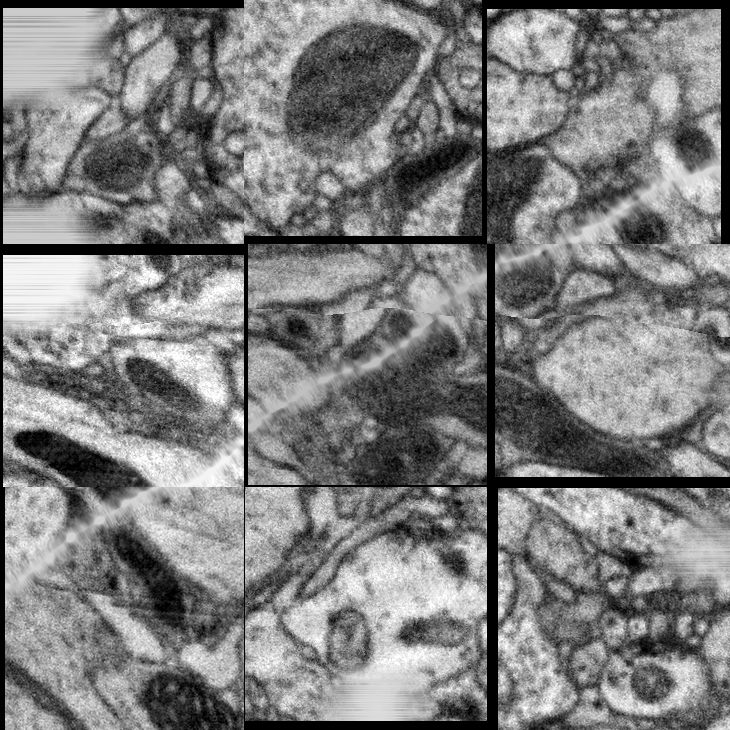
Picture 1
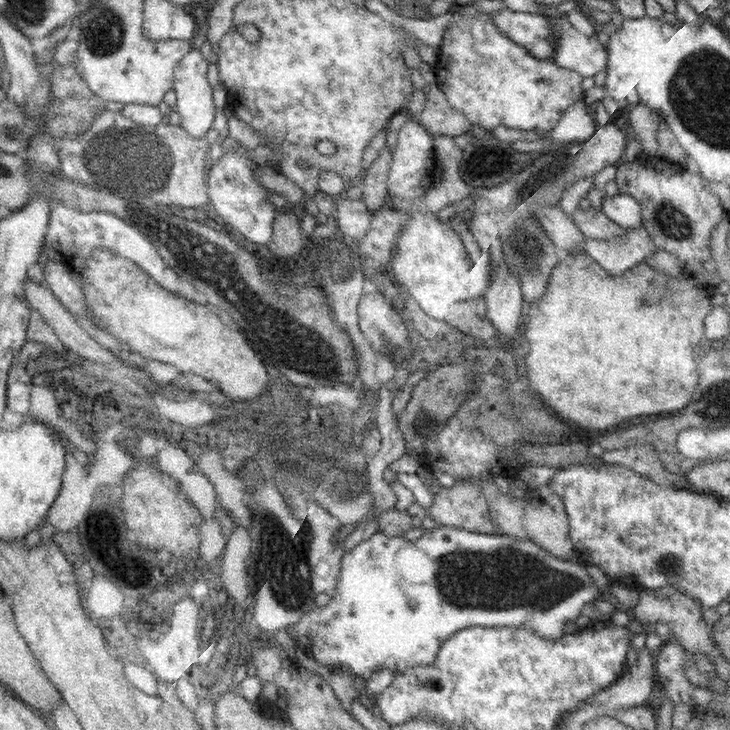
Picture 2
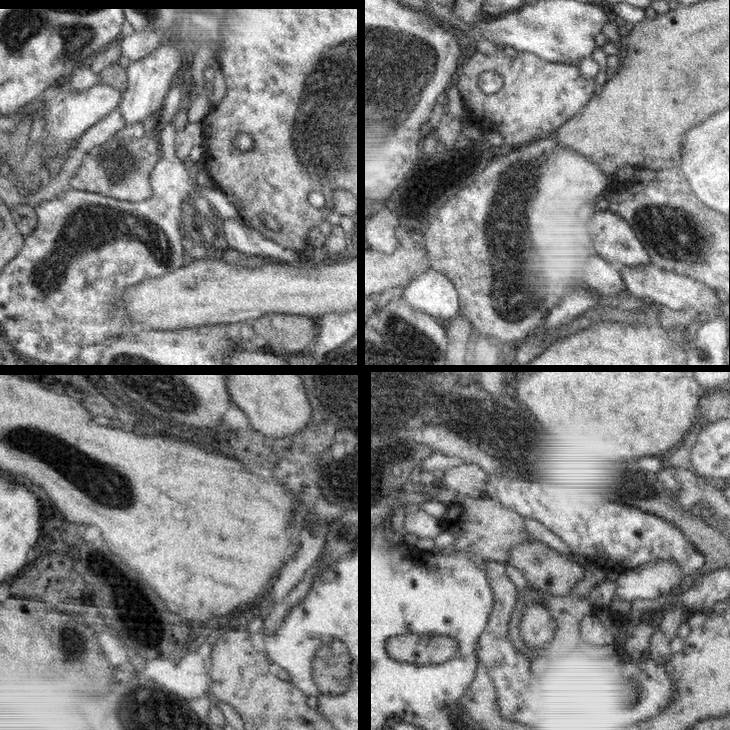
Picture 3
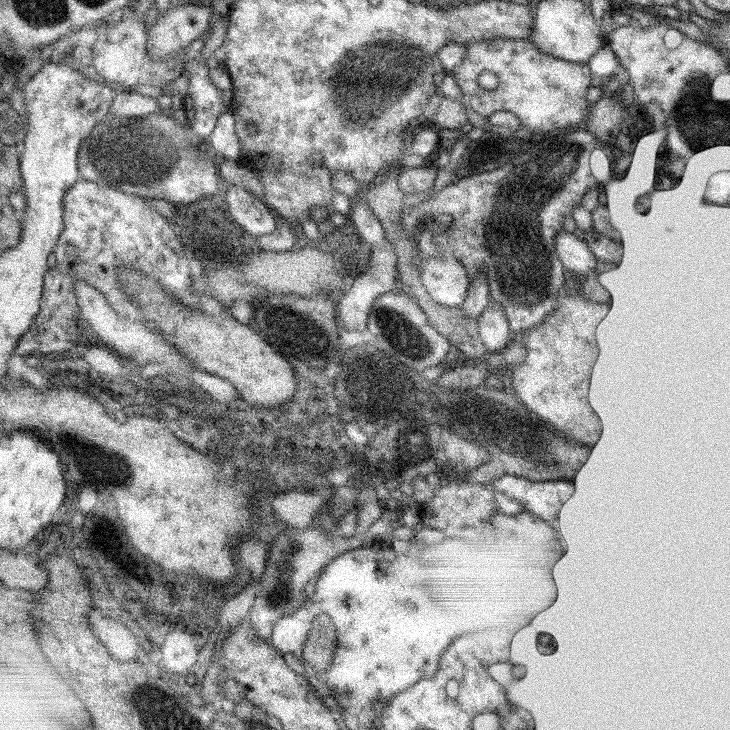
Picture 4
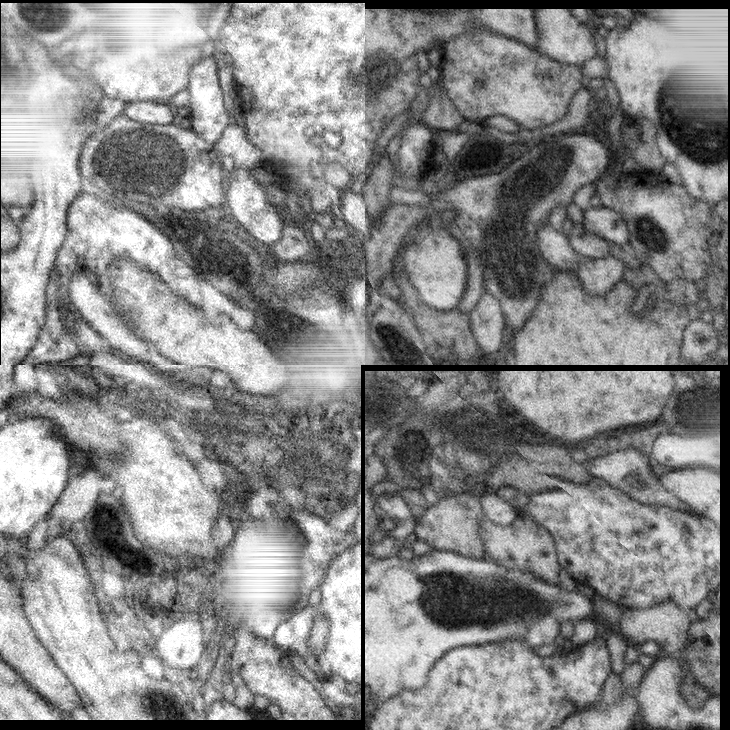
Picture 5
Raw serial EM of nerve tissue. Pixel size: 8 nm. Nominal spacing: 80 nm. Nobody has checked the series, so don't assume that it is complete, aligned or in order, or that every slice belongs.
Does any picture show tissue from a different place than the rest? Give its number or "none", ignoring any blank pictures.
none

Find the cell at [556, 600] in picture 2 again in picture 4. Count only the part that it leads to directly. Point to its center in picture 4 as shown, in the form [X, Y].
[396, 608]

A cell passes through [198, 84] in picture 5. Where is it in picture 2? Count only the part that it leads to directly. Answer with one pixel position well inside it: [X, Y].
[194, 103]

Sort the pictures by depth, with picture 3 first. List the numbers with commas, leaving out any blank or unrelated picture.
3, 1, 4, 5, 2

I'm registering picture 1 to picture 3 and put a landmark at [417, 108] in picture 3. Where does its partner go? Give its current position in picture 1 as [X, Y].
[397, 103]

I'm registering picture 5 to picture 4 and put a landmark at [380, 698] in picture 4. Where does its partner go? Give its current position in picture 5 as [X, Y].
[375, 710]

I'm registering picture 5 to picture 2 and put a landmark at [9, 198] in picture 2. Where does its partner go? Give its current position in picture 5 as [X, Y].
[23, 198]

